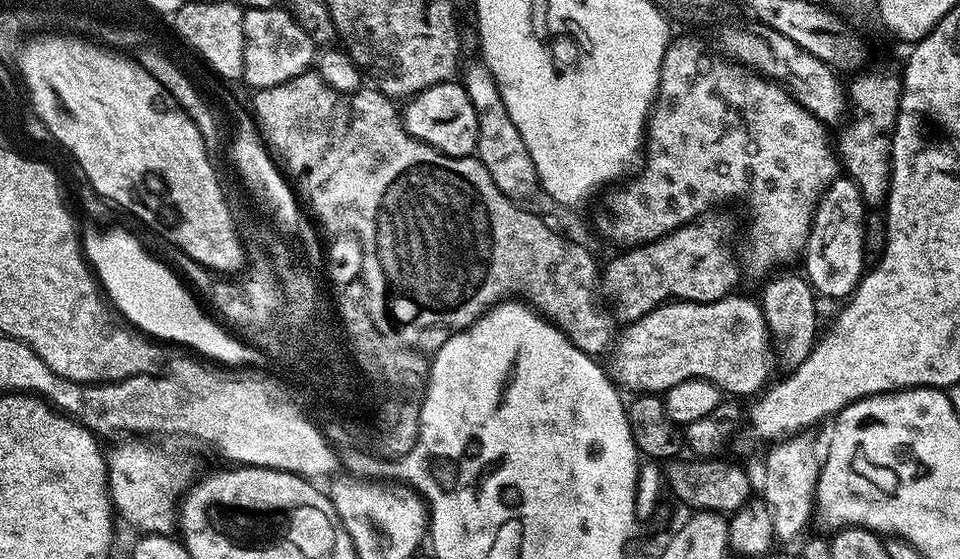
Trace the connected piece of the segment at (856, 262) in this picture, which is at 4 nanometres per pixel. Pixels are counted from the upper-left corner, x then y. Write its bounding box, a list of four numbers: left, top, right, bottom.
[802,178,866,301]

